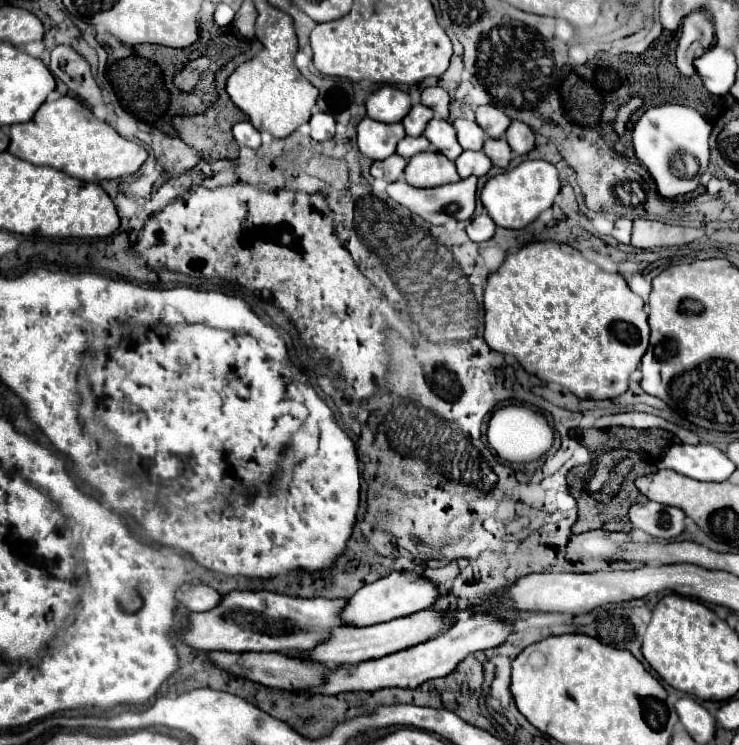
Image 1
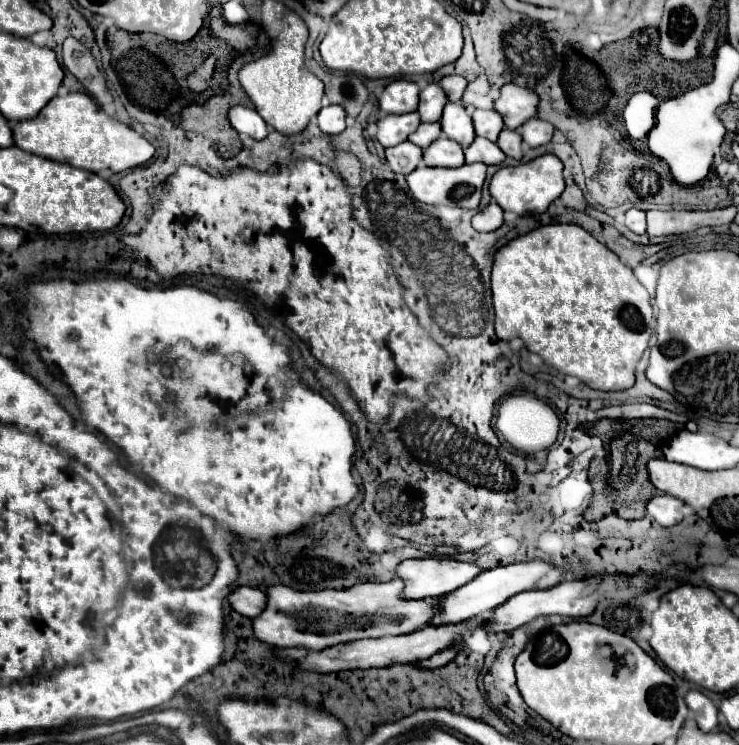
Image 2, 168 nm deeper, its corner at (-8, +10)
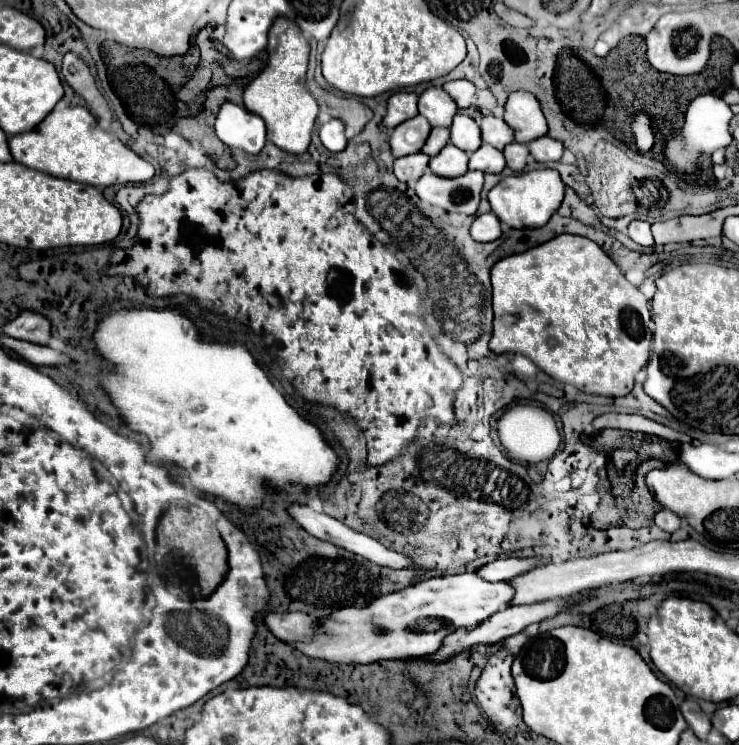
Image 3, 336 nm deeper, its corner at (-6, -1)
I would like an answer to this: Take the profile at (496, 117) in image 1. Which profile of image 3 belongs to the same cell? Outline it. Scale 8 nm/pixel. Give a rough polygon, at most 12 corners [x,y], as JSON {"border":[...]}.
{"border":[[527,91],[509,95],[503,119],[517,143],[547,135],[539,101]]}

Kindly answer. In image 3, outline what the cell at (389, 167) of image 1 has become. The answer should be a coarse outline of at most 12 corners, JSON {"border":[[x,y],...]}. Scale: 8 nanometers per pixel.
{"border":[[415,153],[395,159],[393,173],[399,181],[417,181],[429,155]]}

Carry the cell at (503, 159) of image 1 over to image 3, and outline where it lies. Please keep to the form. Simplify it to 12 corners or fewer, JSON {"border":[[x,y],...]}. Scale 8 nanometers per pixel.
{"border":[[509,143],[503,151],[507,167],[523,171],[529,147]]}

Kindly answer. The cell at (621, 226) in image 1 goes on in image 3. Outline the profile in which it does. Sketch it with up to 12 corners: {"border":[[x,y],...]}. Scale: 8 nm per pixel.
{"border":[[633,221],[629,237],[643,247],[655,243],[647,221]]}

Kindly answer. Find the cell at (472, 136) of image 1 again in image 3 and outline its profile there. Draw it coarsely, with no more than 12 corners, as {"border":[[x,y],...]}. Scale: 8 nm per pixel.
{"border":[[483,117],[481,135],[503,151],[513,129],[503,119]]}

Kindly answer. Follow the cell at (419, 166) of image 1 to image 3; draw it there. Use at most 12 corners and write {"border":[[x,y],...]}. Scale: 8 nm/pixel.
{"border":[[453,143],[431,157],[429,167],[441,177],[467,171],[469,155]]}

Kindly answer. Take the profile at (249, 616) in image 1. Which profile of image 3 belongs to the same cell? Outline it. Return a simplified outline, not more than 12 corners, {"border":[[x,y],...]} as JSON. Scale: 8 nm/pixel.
{"border":[[445,575],[325,617],[295,643],[335,663],[427,657],[511,605],[511,581]]}

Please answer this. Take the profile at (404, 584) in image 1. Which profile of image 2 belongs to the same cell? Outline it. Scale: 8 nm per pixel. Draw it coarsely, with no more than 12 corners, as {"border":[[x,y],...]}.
{"border":[[413,558],[397,566],[403,600],[453,592],[477,574],[475,564]]}

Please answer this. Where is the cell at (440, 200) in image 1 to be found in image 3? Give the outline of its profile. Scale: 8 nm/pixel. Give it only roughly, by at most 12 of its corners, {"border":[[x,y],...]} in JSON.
{"border":[[431,169],[417,181],[421,201],[475,215],[481,171],[439,177]]}

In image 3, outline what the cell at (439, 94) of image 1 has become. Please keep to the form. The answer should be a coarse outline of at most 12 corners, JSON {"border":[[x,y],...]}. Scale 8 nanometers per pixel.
{"border":[[467,79],[443,85],[459,109],[469,107],[477,87]]}

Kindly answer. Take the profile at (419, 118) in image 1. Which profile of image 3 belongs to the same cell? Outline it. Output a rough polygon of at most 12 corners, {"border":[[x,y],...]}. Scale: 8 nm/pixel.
{"border":[[443,87],[419,95],[431,127],[449,127],[457,103]]}

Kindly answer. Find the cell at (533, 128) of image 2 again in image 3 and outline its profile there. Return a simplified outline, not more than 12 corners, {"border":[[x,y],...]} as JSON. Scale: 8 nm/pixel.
{"border":[[551,137],[529,143],[529,151],[539,163],[559,161],[563,143]]}

